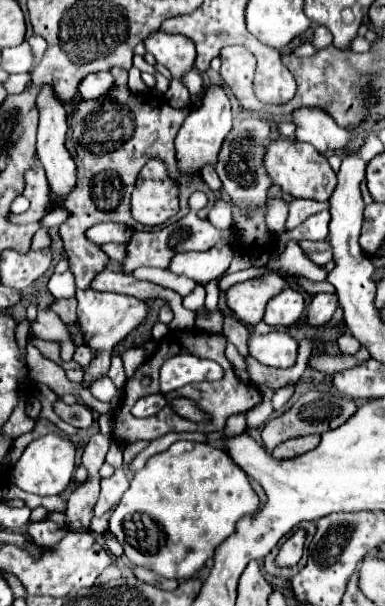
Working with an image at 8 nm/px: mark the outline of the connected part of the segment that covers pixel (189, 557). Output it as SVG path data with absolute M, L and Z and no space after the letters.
M176 441L166 451L152 455L144 469L134 475L128 491L110 515L110 529L122 543L124 555L136 567L150 569L166 579L190 579L214 557L216 547L236 531L236 523L258 509L258 503L246 473L232 461L228 451L208 443Z

